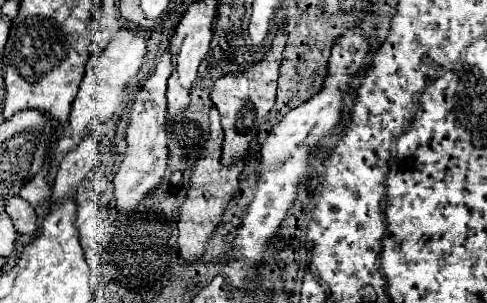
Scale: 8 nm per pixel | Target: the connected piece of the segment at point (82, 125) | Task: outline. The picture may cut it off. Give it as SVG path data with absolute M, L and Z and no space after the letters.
M122 27L112 35L108 47L102 53L88 59L86 73L80 83L78 95L72 103L68 119L72 137L84 137L90 131L92 123L106 123L116 113L122 111L126 103L126 83L136 77L144 55L146 55L146 39L138 35L138 31L132 31L130 27Z

